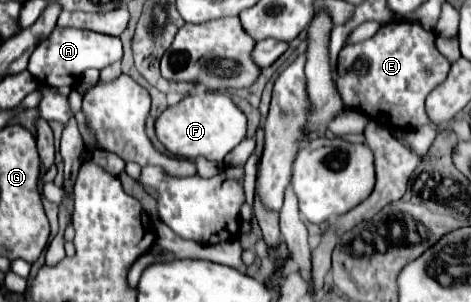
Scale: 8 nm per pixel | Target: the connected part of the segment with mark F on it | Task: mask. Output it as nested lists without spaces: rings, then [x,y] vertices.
[[[199,92],[185,96],[179,104],[169,106],[155,120],[157,140],[177,158],[195,160],[203,156],[213,162],[223,162],[223,158],[245,138],[247,118],[233,104],[227,94],[221,92]]]

